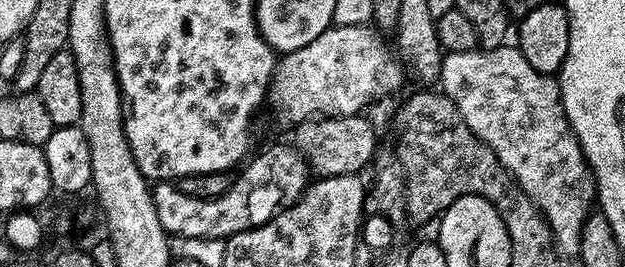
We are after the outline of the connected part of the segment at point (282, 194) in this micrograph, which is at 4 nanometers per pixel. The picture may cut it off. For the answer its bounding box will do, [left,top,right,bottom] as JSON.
[151,143,311,239]

